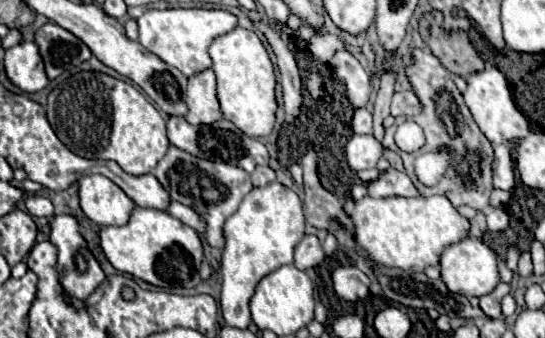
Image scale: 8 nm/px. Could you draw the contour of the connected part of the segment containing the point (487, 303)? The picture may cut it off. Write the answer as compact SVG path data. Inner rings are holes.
M501 280L493 292L489 292L489 294L485 294L485 296L479 298L479 300L481 300L481 304L479 304L481 310L483 310L487 316L491 316L491 318L501 318L503 312L501 312L499 302L501 302L501 298L503 298L505 294L509 294L509 290L511 290L511 284L507 284L507 282Z

